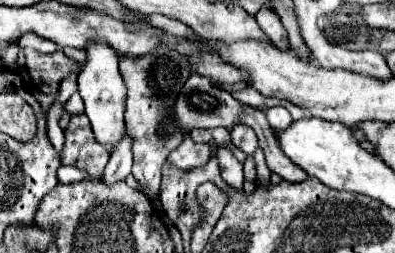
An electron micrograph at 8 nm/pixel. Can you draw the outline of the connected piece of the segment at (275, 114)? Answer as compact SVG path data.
M271 107L271 109L265 111L265 115L267 115L267 121L269 121L273 131L287 129L293 123L293 119L291 119L291 115L285 107Z

